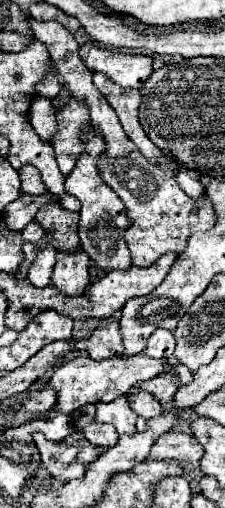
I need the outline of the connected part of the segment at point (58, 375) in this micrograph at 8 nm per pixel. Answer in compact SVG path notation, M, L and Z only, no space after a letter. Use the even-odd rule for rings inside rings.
M144 354L106 358L102 362L94 362L92 358L74 358L74 360L62 364L60 368L56 368L52 378L48 380L48 386L52 386L52 390L56 390L56 404L52 410L70 416L74 410L78 410L84 404L96 404L100 400L110 402L110 400L126 394L140 380L150 380L162 372L164 372L164 360L154 360Z

